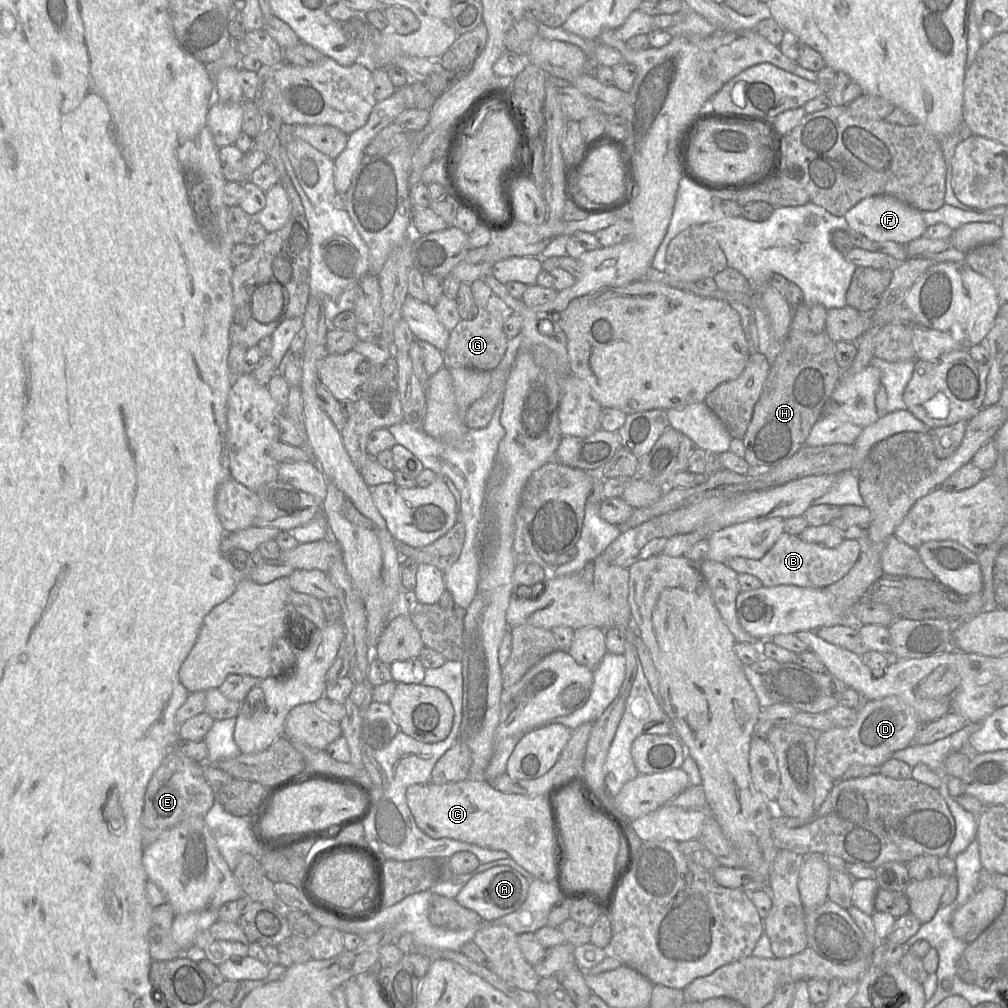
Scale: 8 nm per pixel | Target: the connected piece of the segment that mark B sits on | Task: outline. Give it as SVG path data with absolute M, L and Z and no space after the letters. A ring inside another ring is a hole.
M783 532L773 547L760 559L733 557L725 562L737 573L757 577L765 587L796 585L805 588L826 588L843 578L854 566L861 554L858 539L845 539L834 548L808 543L799 535Z

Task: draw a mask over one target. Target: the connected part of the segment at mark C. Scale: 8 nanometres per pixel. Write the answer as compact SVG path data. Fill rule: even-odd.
M466 778L446 784L414 784L406 790L406 801L418 828L432 839L450 838L480 847L503 850L530 872L535 879L548 882L554 878L553 831L545 795L526 796L505 793L484 778Z

